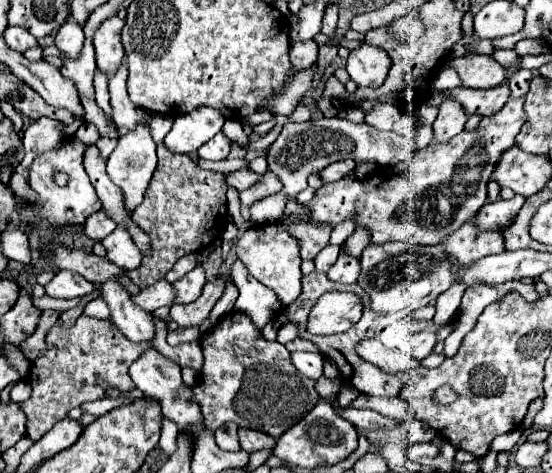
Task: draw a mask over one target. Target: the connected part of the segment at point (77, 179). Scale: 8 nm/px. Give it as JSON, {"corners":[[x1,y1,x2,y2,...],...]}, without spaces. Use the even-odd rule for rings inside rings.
{"corners":[[76,136,66,142,60,150,56,152,46,152,42,156,38,156,32,166,30,166,30,188,38,194,38,200,28,206,22,206,20,218,28,224,40,224,40,220,36,218,44,218,48,224,82,224,92,212,100,210,100,200,96,198,96,190,88,178,88,172,84,170,84,146],[54,172,66,172,68,174,68,184,64,188,60,188,54,180,52,174]]}

